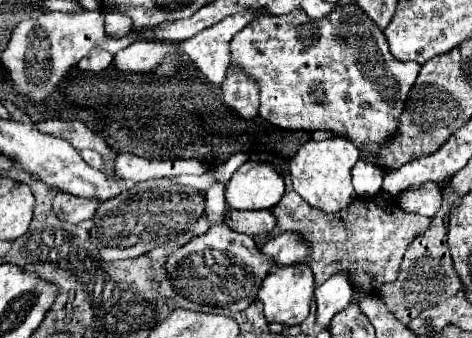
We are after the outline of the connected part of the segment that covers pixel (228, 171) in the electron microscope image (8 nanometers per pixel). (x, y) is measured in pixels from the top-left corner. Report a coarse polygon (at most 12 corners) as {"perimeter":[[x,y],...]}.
{"perimeter":[[243,151],[231,155],[215,169],[215,177],[223,183],[249,159]]}

